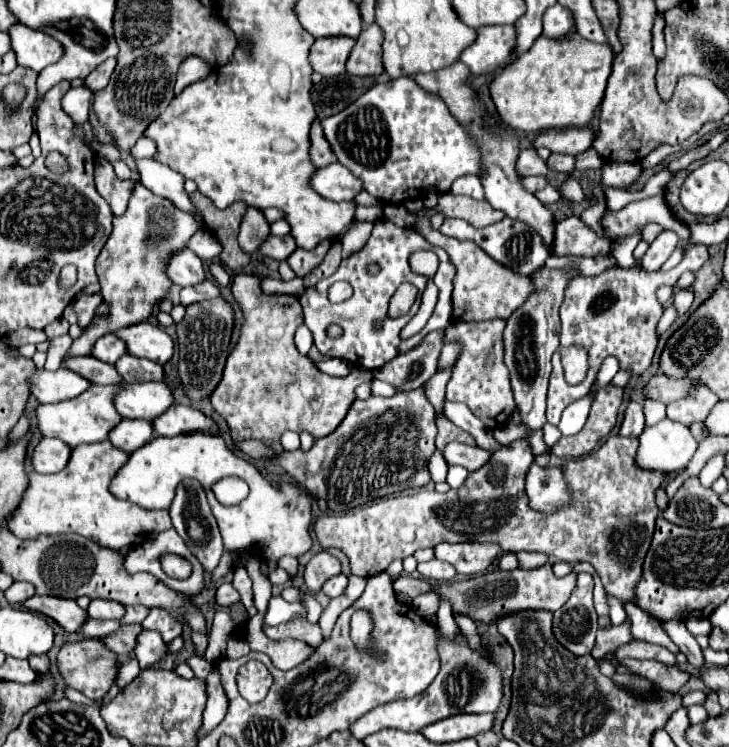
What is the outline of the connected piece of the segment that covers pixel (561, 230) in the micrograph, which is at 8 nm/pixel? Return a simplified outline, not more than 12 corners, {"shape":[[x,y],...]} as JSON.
{"shape":[[578,216],[556,224],[552,256],[610,254]]}

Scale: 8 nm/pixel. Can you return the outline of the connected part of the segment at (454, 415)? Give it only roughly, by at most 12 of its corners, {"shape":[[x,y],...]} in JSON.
{"shape":[[444,400],[444,414],[486,450],[502,444],[462,402]]}

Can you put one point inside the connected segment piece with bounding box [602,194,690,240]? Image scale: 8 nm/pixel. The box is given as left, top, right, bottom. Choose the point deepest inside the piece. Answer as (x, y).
(623, 223)

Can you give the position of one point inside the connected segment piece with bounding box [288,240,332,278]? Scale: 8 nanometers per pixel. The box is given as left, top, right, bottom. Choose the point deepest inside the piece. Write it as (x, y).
(302, 261)

